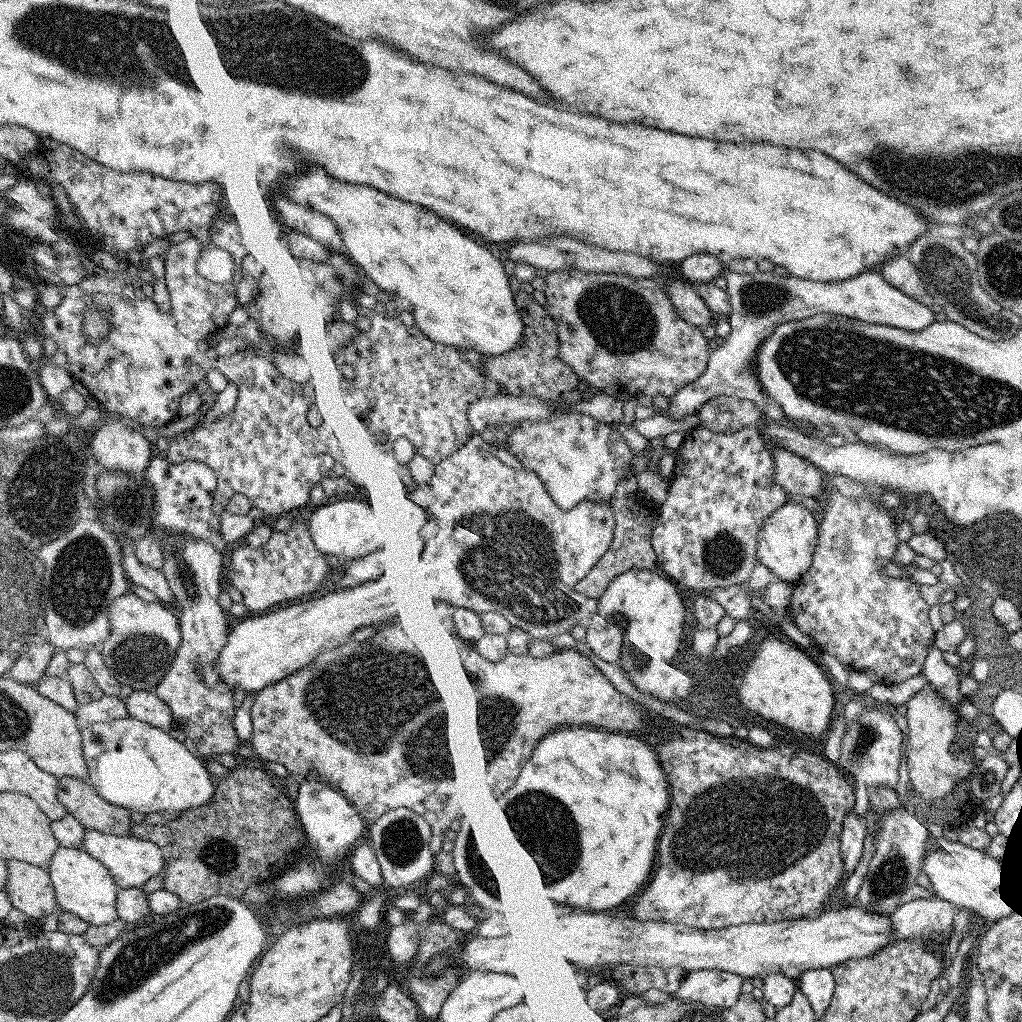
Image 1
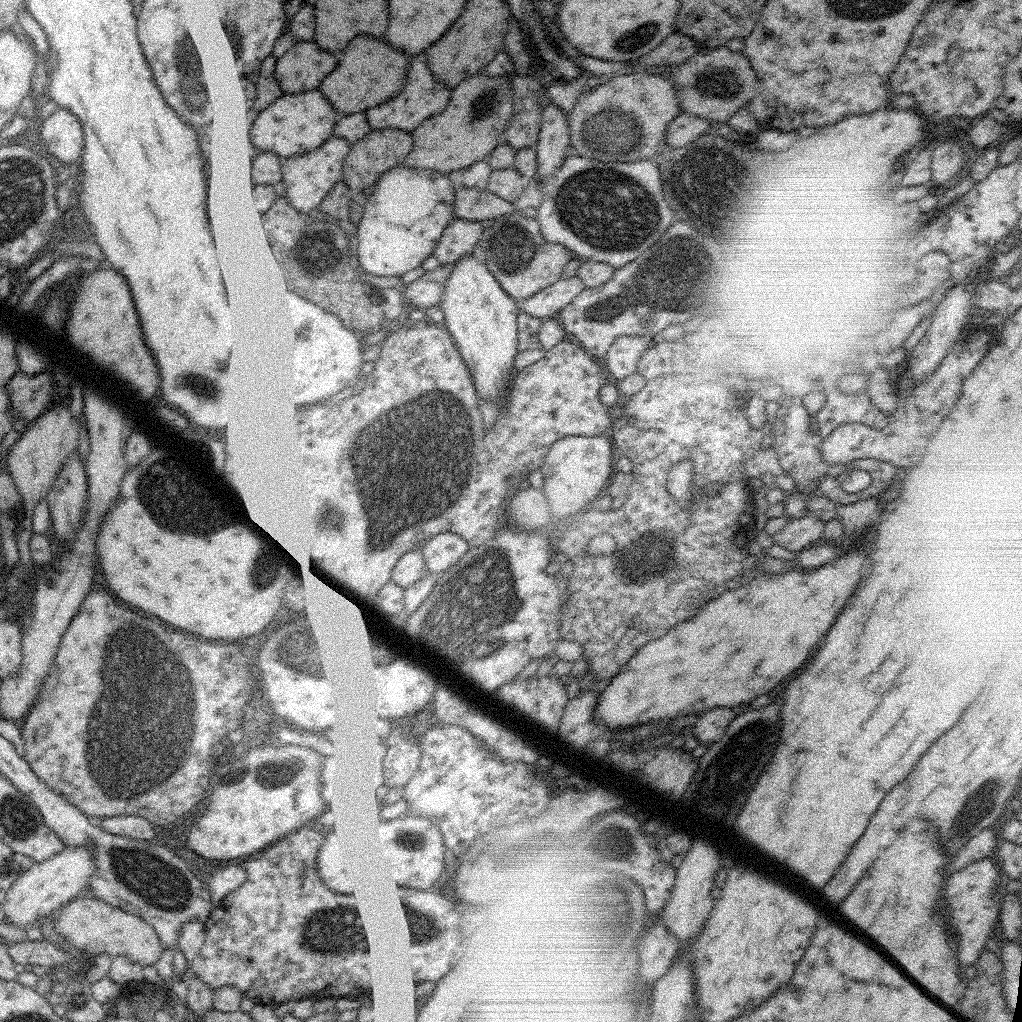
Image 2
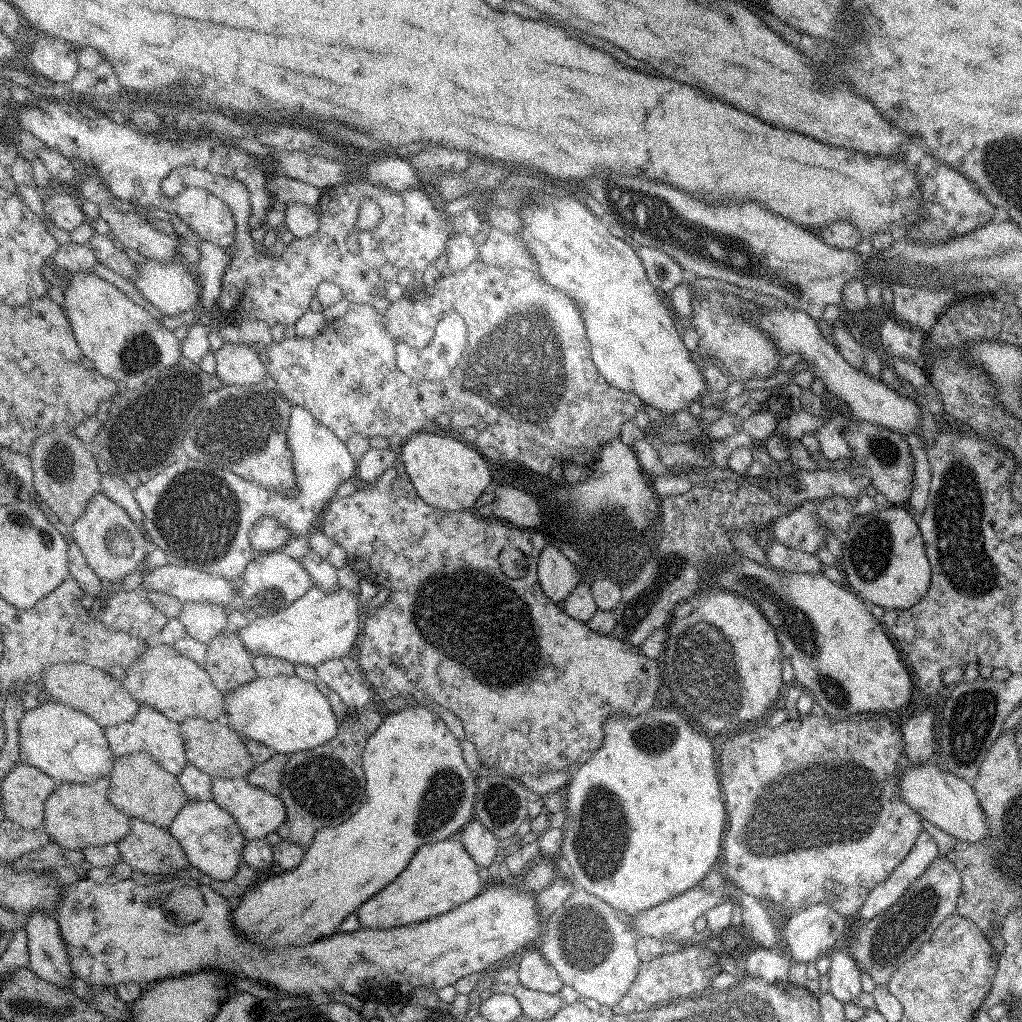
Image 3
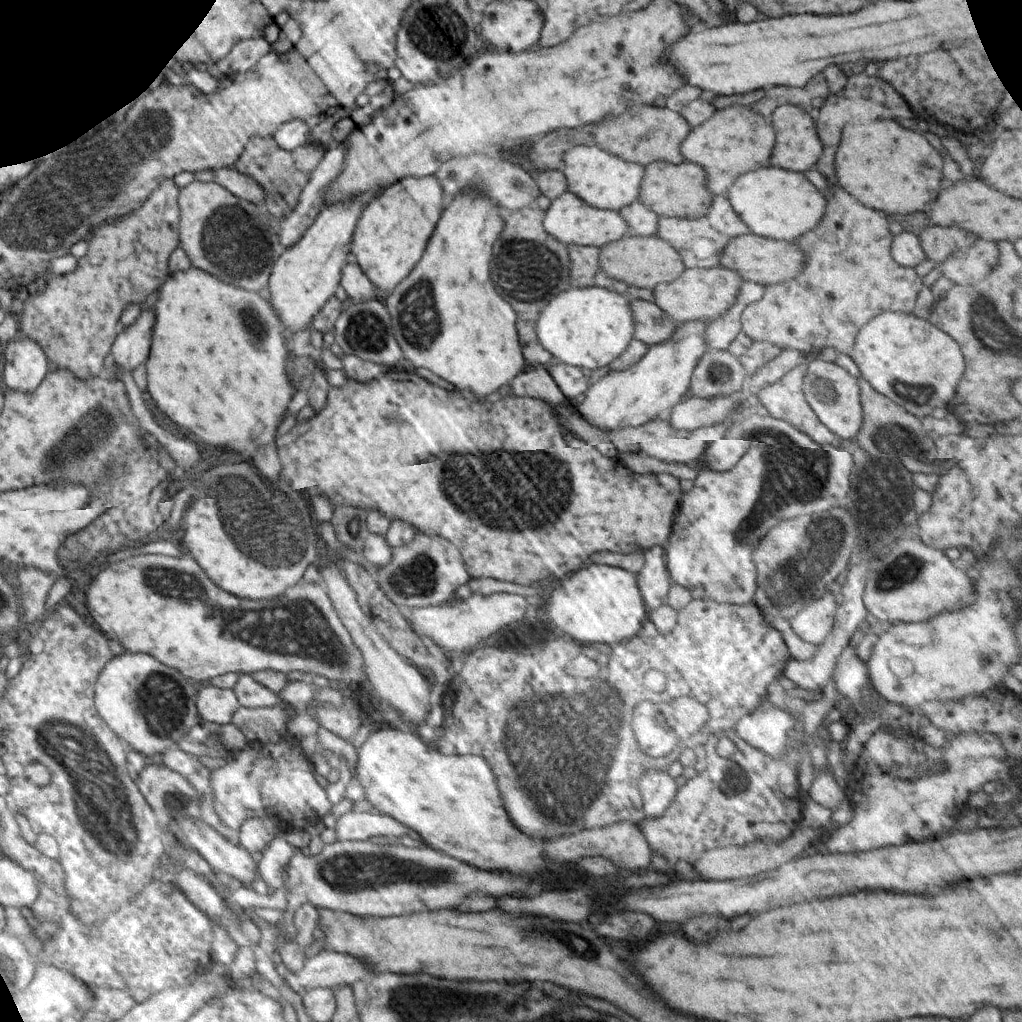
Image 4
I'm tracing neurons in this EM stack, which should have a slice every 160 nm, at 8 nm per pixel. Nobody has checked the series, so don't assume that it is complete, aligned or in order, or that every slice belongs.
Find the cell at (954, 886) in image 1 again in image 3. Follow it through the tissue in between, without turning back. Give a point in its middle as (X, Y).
(946, 800)

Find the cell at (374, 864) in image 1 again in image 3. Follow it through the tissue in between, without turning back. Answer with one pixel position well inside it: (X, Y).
(482, 843)

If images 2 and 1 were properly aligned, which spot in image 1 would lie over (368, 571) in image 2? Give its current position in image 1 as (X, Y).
(505, 682)

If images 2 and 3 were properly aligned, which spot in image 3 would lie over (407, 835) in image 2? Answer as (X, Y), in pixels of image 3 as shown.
(874, 548)

